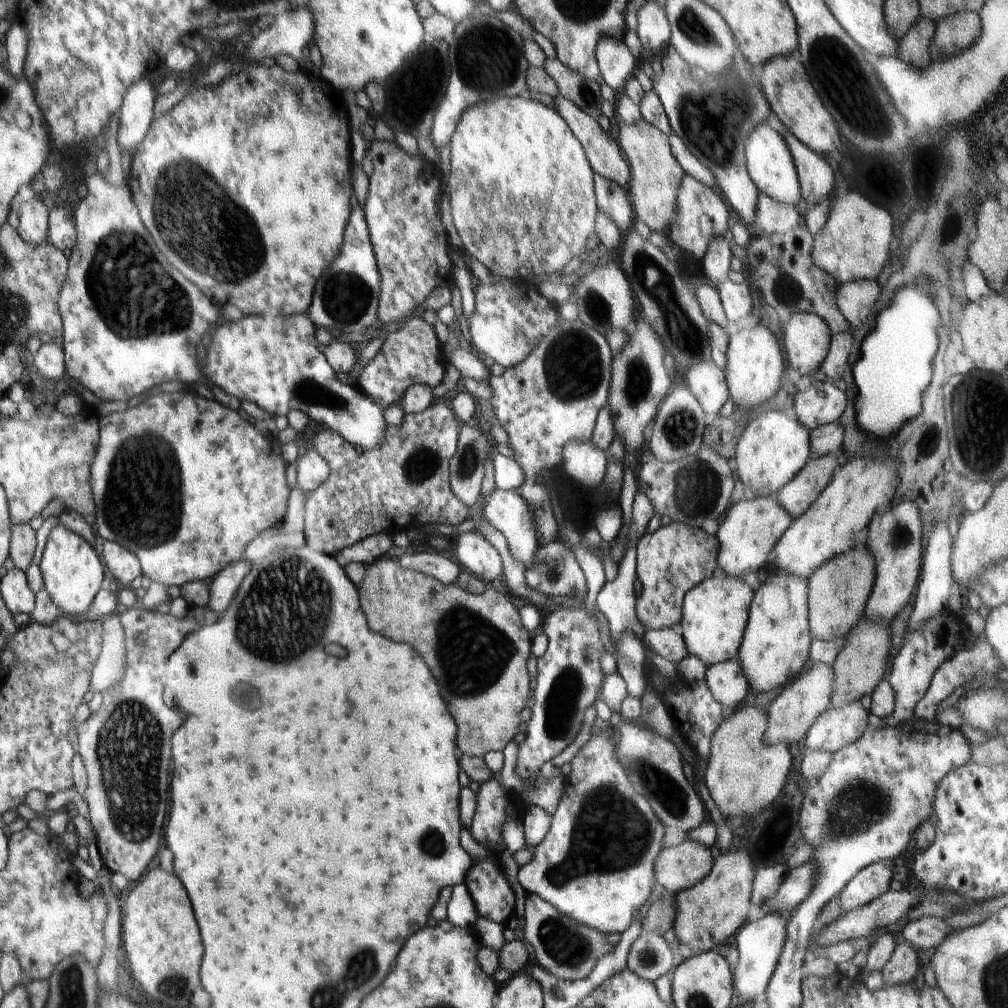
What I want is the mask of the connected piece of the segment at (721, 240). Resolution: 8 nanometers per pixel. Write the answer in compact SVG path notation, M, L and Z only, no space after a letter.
M725 235L712 237L707 251L701 260L702 273L707 276L708 282L712 284L722 282L728 278L732 251Z

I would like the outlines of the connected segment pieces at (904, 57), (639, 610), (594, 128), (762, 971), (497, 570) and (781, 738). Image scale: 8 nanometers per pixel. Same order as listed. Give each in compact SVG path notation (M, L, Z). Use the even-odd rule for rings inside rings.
M921 16L899 42L896 56L904 64L924 70L930 65L929 46L935 32L934 20Z
M672 521L656 532L644 532L637 540L636 550L636 576L642 584L642 595L635 606L637 619L645 629L670 629L682 618L686 592L712 576L719 551L717 535L708 535L701 528Z
M562 94L553 98L552 108L564 119L574 136L580 141L593 172L604 178L616 181L616 184L619 184L623 189L628 187L629 190L631 174L628 165L626 165L625 156L617 141L610 137L609 133L602 130L597 119L588 116L588 114L574 105L568 97Z
M768 911L762 918L746 922L736 932L735 948L738 950L739 960L733 974L733 988L739 992L740 1003L754 1002L754 999L764 994L787 939L789 918L790 916L785 917L776 911Z
M478 531L462 532L453 539L455 560L468 572L486 581L503 574L500 553Z
M810 661L810 664L798 674L797 678L793 678L792 682L789 681L786 684L784 692L780 692L767 709L768 726L763 738L767 745L784 743L790 748L800 738L805 737L814 721L831 706L833 691L833 670L831 666Z

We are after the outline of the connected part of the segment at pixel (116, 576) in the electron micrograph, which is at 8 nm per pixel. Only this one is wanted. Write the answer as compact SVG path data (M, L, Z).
M104 541L102 556L104 556L104 564L107 564L112 580L128 584L136 576L140 576L139 557L123 545L114 541Z

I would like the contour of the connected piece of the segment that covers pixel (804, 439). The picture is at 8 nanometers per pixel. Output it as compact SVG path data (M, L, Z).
M782 410L769 411L754 418L742 432L742 436L736 444L737 472L745 488L750 489L756 497L776 497L777 492L790 483L811 458L809 430L804 428L800 422L788 419Z

